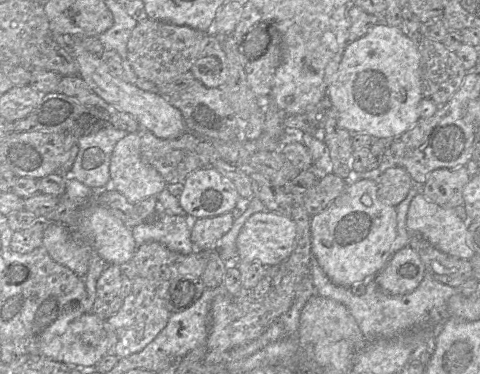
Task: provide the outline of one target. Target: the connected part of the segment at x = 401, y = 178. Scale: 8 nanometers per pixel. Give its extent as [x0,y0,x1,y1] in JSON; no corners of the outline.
[378,166,413,207]

